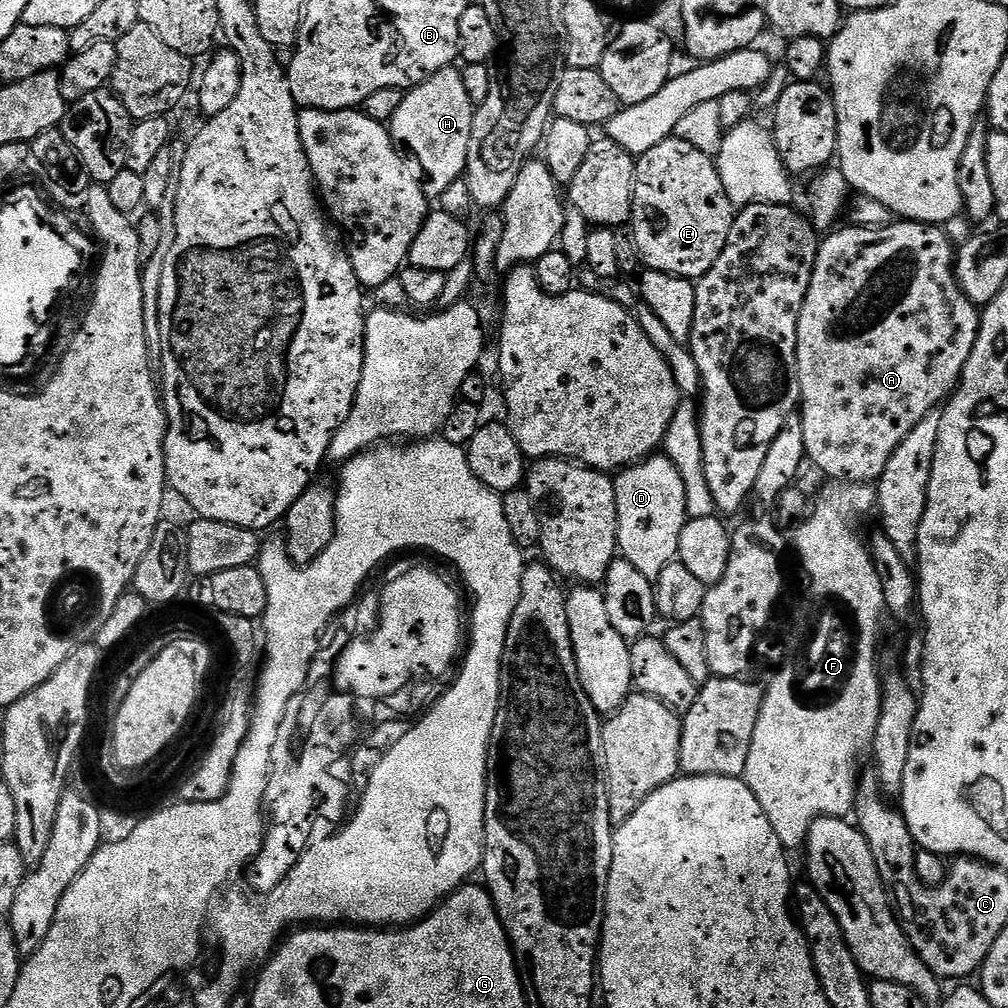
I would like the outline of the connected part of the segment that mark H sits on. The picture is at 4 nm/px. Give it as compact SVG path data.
M455 67L444 68L429 80L404 92L402 106L398 106L390 121L390 131L393 141L401 149L409 148L413 158L420 163L429 197L439 198L455 180L465 175L473 115L474 106L470 102L470 96L466 94L460 72Z

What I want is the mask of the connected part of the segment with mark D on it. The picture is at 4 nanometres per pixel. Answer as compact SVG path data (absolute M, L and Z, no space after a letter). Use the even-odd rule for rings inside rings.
M653 454L647 460L641 460L630 468L625 468L615 477L616 505L618 506L618 552L623 559L634 566L646 578L655 581L666 566L673 563L679 557L678 542L688 523L688 511L686 510L686 486L682 482L682 474L663 454Z

